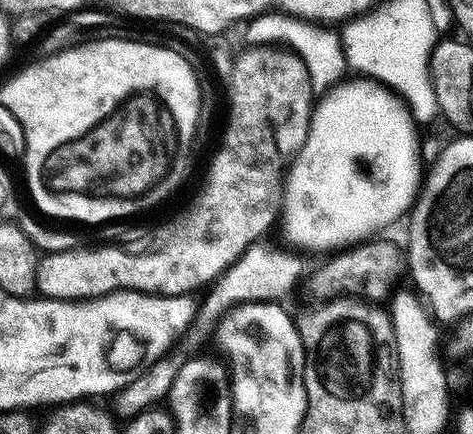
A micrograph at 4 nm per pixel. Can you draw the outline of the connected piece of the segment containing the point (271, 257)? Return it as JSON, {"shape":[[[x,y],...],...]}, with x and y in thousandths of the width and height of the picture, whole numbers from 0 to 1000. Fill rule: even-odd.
{"shape":[[[562,558],[535,560],[433,673],[436,691],[416,700],[406,742],[381,781],[381,800],[385,795],[389,806],[402,811],[362,806],[349,823],[330,829],[290,862],[275,885],[247,906],[252,959],[258,954],[266,956],[264,961],[281,961],[340,931],[357,912],[364,878],[372,878],[372,859],[381,859],[381,841],[393,836],[395,813],[425,811],[419,806],[433,795],[436,779],[442,783],[455,770],[455,756],[480,717],[510,705],[512,698],[577,698],[603,691],[603,680],[628,657],[630,641],[638,634],[638,597],[622,578],[603,578],[596,569],[577,569]]]}

